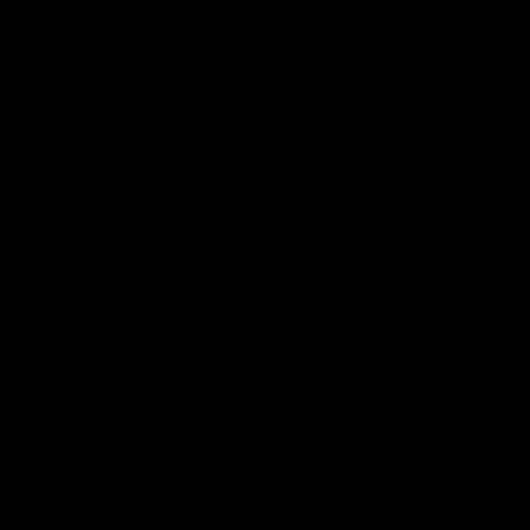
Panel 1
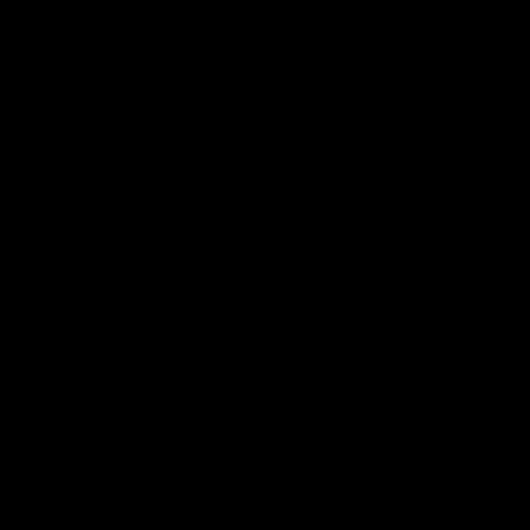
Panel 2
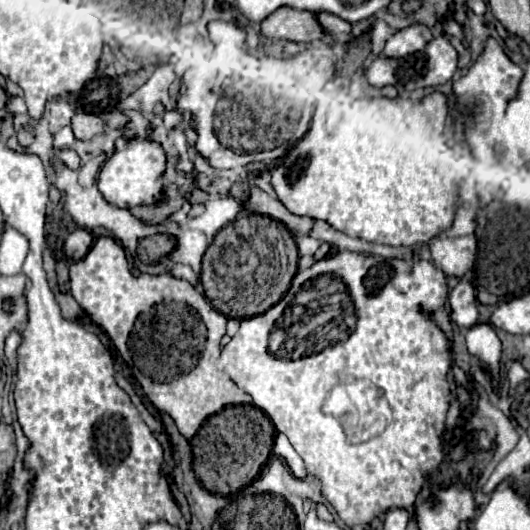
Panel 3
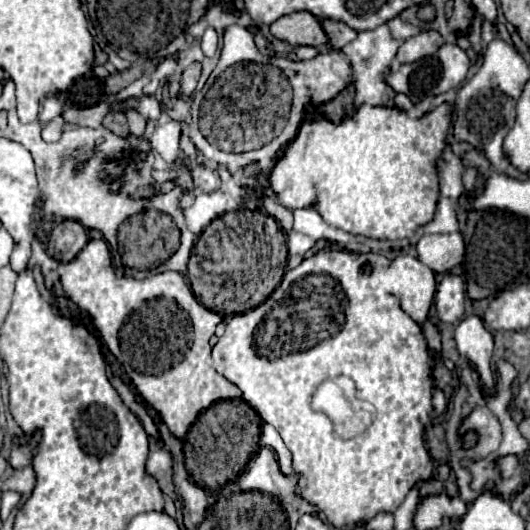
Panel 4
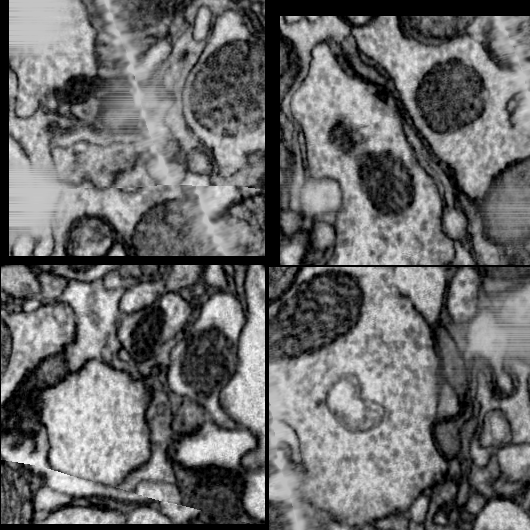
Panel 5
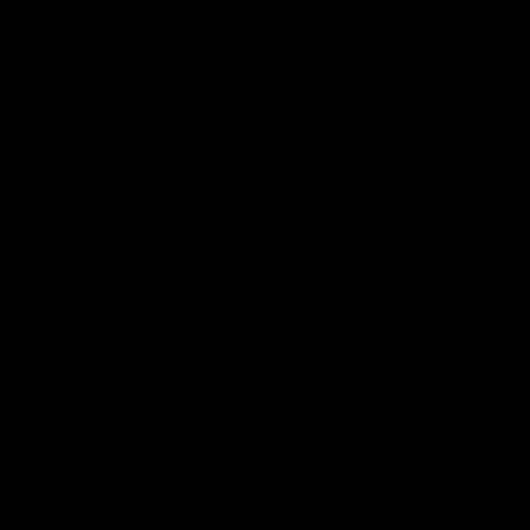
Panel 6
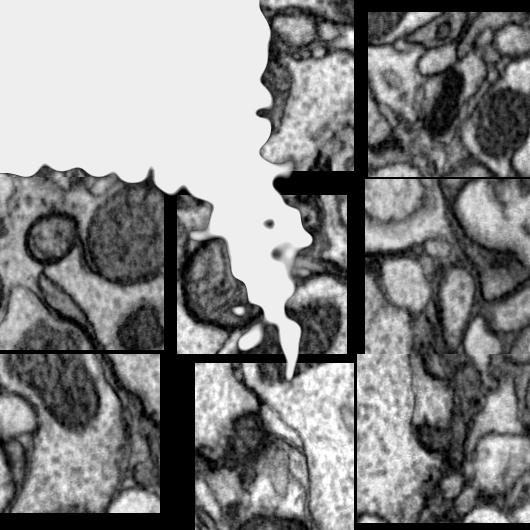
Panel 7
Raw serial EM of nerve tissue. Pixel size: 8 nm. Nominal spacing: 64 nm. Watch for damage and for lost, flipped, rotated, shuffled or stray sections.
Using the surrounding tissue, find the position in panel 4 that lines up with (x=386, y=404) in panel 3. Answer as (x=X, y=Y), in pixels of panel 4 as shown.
(x=375, y=400)

